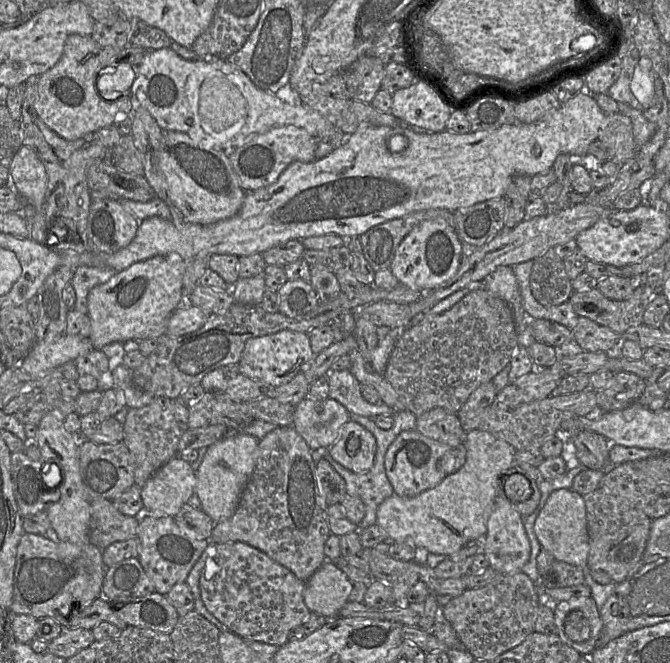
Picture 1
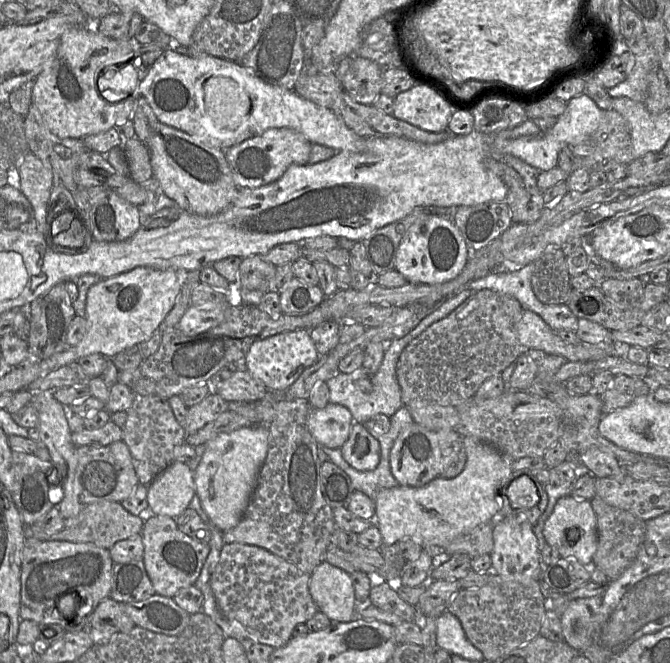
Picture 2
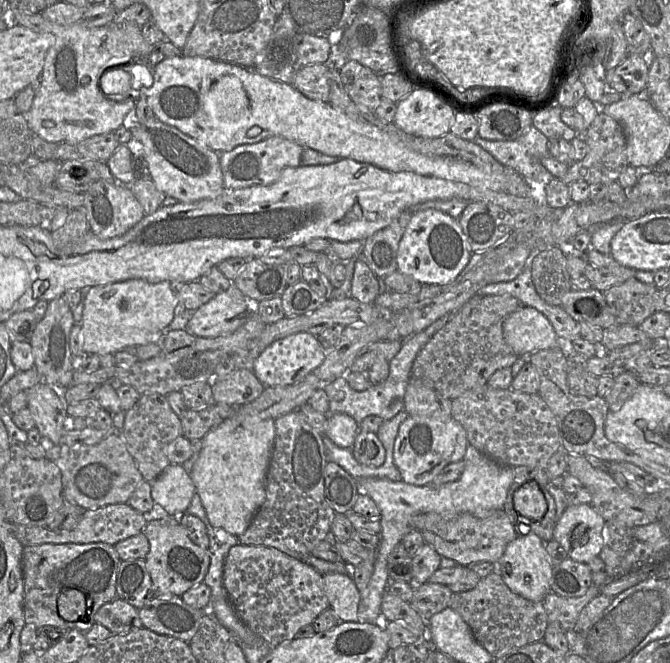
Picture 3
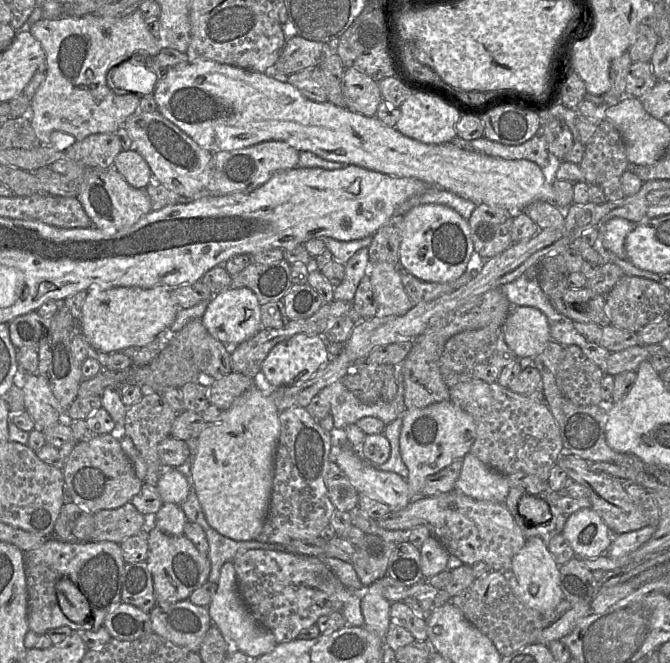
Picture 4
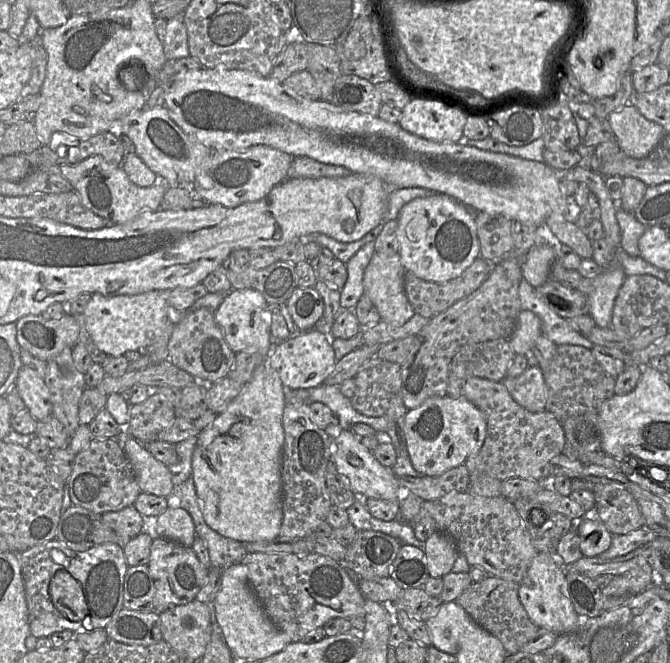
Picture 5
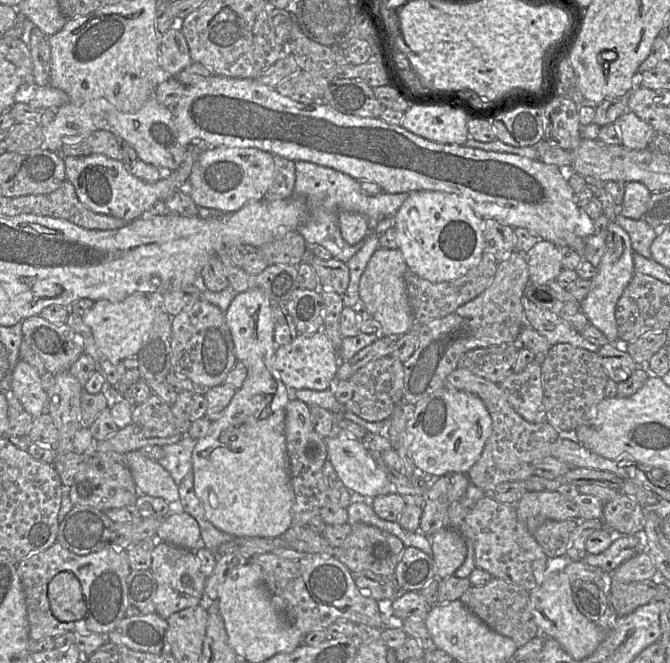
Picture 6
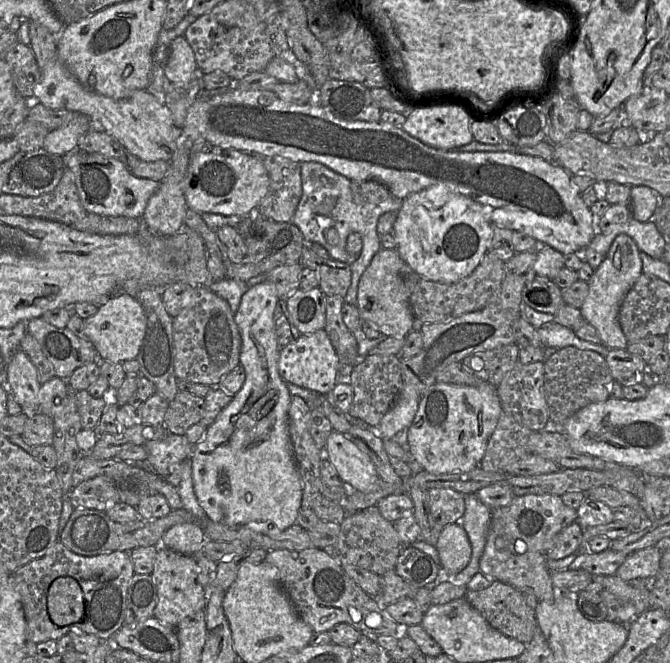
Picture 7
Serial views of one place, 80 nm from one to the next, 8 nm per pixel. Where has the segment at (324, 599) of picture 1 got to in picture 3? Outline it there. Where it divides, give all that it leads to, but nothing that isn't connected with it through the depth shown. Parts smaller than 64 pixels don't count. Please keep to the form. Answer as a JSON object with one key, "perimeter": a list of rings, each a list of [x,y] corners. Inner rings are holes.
{"perimeter":[[[327,573],[322,575],[323,591],[331,608],[340,621],[358,622],[358,607],[361,593],[347,574]]]}

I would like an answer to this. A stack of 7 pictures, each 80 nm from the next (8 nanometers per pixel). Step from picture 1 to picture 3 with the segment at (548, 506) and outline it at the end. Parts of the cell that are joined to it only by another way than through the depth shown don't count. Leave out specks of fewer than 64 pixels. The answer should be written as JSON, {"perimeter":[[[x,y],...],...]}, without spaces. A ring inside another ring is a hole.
{"perimeter":[[[591,504],[569,505],[553,532],[568,558],[588,563],[601,552],[605,542],[605,520]]]}

